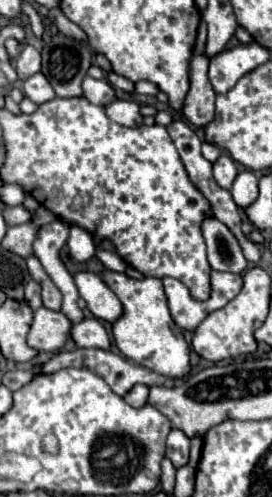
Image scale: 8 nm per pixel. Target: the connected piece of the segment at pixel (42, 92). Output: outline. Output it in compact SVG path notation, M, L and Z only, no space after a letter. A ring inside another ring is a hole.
M36 73L36 75L28 77L28 79L22 83L22 89L24 89L24 95L26 95L28 99L32 99L36 105L46 103L46 101L52 101L52 99L56 97L52 85L48 83L48 79L46 79L42 73Z

